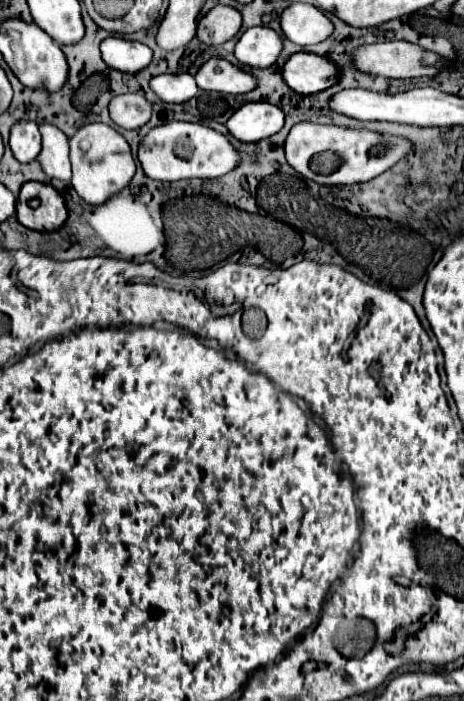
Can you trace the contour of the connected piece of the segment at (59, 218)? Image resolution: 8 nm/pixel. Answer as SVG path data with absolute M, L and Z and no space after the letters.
M28 181L16 199L16 215L24 227L34 231L54 231L64 225L68 211L64 195L48 183Z

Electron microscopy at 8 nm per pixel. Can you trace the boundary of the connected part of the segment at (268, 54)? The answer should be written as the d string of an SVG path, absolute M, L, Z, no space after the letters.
M250 27L238 39L234 55L240 63L250 65L254 69L256 67L270 67L278 59L282 47L284 47L282 37L274 29Z

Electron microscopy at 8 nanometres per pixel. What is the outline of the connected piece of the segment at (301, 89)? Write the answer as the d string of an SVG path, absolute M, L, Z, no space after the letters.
M294 53L282 71L284 81L300 95L312 95L338 83L338 67L314 53Z

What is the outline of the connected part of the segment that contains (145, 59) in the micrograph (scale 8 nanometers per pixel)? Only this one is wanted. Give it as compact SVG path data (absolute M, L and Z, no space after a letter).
M120 37L104 39L100 51L104 63L122 73L138 73L152 61L152 49L148 45Z

